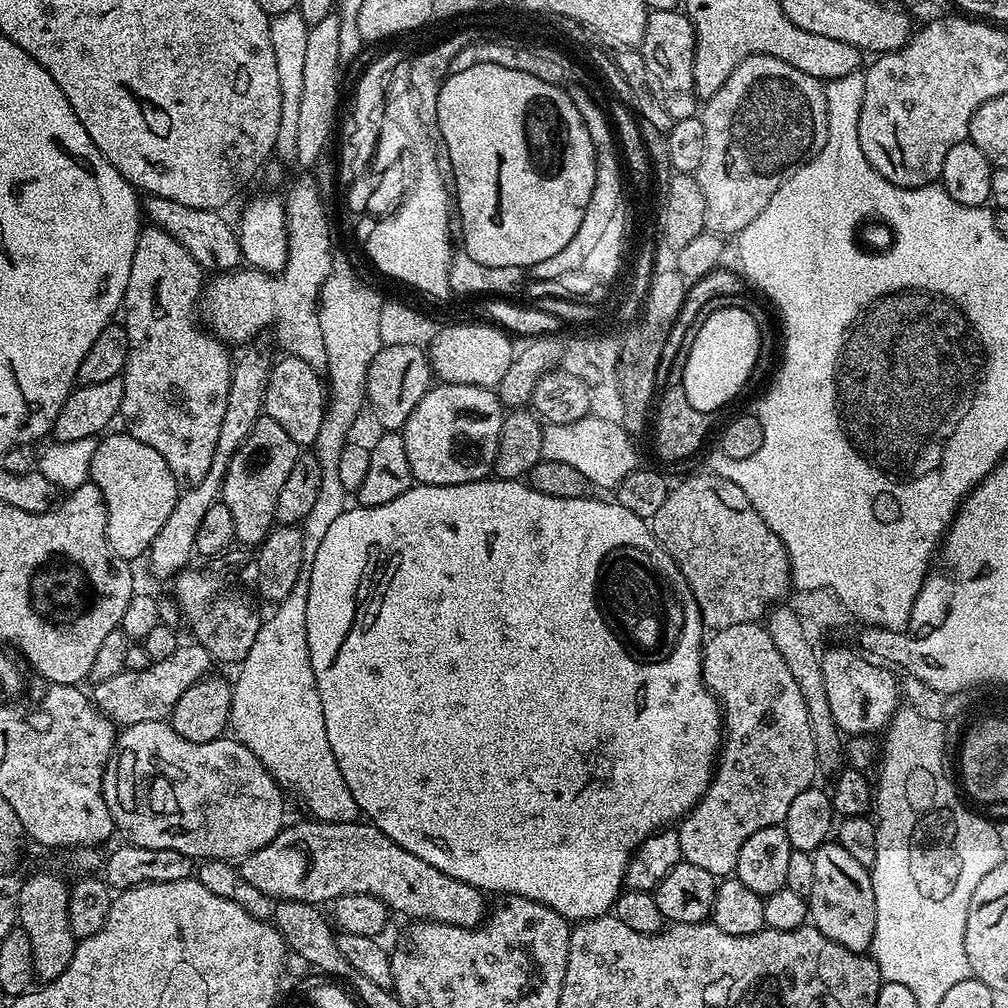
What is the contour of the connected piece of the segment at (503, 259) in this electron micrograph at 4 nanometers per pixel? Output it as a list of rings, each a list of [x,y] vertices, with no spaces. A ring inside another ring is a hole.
[[[482,64],[471,66],[470,69],[463,70],[461,73],[451,73],[440,85],[440,96],[437,100],[437,118],[440,123],[441,138],[450,154],[454,178],[457,180],[454,204],[455,207],[456,204],[460,207],[460,224],[464,227],[462,247],[467,250],[468,256],[474,258],[474,262],[482,262],[486,266],[516,266],[528,270],[533,264],[558,254],[578,230],[595,182],[596,152],[591,144],[590,134],[587,133],[582,116],[575,108],[569,93],[559,84],[544,82],[541,78],[523,73],[522,70]]]

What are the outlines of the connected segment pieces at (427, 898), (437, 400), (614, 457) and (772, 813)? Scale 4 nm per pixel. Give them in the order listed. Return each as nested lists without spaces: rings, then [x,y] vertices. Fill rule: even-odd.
[[[315,818],[307,819],[301,824],[289,823],[281,827],[279,834],[270,843],[243,857],[238,864],[240,877],[254,886],[254,890],[266,894],[276,902],[297,900],[324,906],[340,896],[366,894],[378,897],[393,913],[413,916],[411,919],[416,922],[433,920],[459,928],[479,928],[488,916],[490,904],[484,901],[487,900],[485,893],[479,888],[450,878],[450,874],[442,874],[442,870],[438,870],[438,866],[430,866],[430,862],[422,862],[418,854],[410,854],[410,850],[395,844],[387,834],[378,831],[375,824],[326,824]]]
[[[443,382],[429,387],[402,429],[413,481],[450,486],[485,479],[496,466],[496,451],[505,415],[506,409],[493,389]]]
[[[589,414],[569,424],[543,425],[542,457],[554,462],[566,462],[586,474],[589,485],[600,488],[615,489],[626,478],[626,474],[637,471],[636,448],[632,445],[633,437],[623,423],[615,424],[604,416]]]
[[[763,623],[735,624],[729,628],[713,631],[712,636],[702,648],[702,663],[704,665],[704,684],[708,691],[716,697],[722,709],[722,724],[726,731],[722,736],[722,751],[718,756],[718,763],[714,768],[712,783],[707,792],[701,796],[695,808],[684,817],[679,825],[680,854],[683,859],[689,860],[694,866],[702,866],[702,870],[710,870],[710,874],[717,878],[728,878],[736,871],[738,850],[742,850],[742,842],[750,838],[750,834],[758,834],[758,830],[775,828],[783,825],[787,818],[787,810],[793,805],[794,798],[807,788],[813,787],[815,776],[818,776],[816,763],[816,747],[814,746],[814,730],[810,722],[810,714],[806,710],[806,698],[802,698],[802,690],[798,690],[798,682],[794,682],[794,674],[790,674],[790,666],[786,666],[786,658],[778,654],[778,646],[774,646],[774,638],[770,638],[767,627]]]

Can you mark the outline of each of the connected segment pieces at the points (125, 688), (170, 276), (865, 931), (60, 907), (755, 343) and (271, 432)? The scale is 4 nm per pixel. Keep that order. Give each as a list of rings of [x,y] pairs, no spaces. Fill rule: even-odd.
[[[184,642],[174,650],[174,654],[170,655],[170,658],[149,663],[148,668],[140,668],[137,672],[125,670],[114,678],[99,681],[95,685],[96,689],[91,689],[90,699],[117,726],[127,726],[138,722],[154,722],[155,720],[167,721],[172,715],[178,698],[182,698],[182,694],[186,694],[186,690],[190,690],[190,686],[201,683],[207,677],[204,675],[211,670],[212,666],[214,666],[213,656],[207,652],[203,645],[197,642],[190,642],[190,644]]]
[[[141,227],[122,305],[128,357],[122,373],[124,393],[120,416],[128,423],[128,435],[158,450],[158,454],[166,458],[166,466],[170,466],[176,481],[184,486],[200,484],[210,470],[218,434],[222,430],[222,414],[226,414],[226,398],[234,367],[233,361],[228,361],[229,349],[225,341],[196,325],[205,283],[206,276],[200,263],[174,238],[170,238],[170,234],[161,228]]]
[[[825,842],[812,852],[814,862],[814,886],[812,893],[806,897],[811,927],[817,928],[826,938],[846,946],[851,952],[867,953],[872,946],[874,926],[876,925],[876,903],[874,902],[874,886],[872,873],[859,864],[855,858],[835,842]]]
[[[36,872],[20,888],[18,924],[26,930],[26,938],[30,938],[35,979],[40,982],[56,980],[64,973],[78,943],[68,921],[68,890],[63,878],[52,872]]]
[[[733,306],[718,310],[710,314],[696,332],[682,365],[682,386],[694,410],[715,414],[723,404],[730,403],[751,378],[760,356],[760,328],[746,309]]]
[[[261,415],[254,422],[250,434],[236,447],[226,470],[219,499],[234,518],[236,540],[244,546],[258,546],[274,527],[278,494],[290,474],[298,455],[298,445],[268,416]]]

